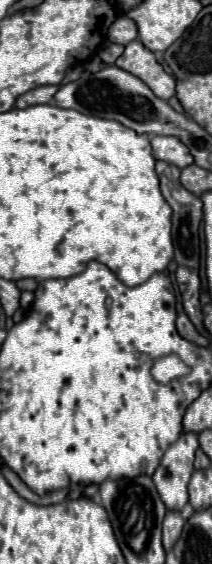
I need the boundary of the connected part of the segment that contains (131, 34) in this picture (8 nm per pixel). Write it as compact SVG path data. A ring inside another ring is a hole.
M119 16L111 24L109 34L107 34L109 42L117 42L117 44L123 44L123 46L129 44L129 42L133 42L137 36L139 36L137 34L137 24L129 16Z

